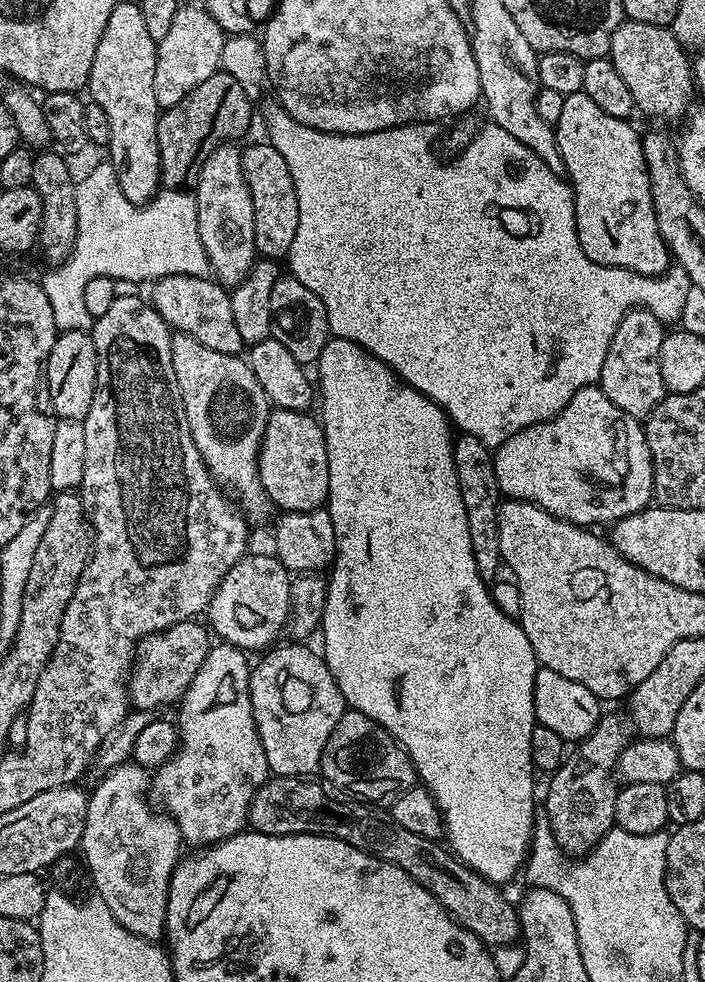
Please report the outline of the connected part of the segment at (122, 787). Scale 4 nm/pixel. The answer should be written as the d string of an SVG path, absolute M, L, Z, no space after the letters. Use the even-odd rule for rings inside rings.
M125 762L99 778L101 780L97 782L96 789L91 789L88 798L86 826L82 830L79 847L88 863L88 872L96 887L95 895L107 906L108 912L114 914L114 918L118 918L126 930L130 930L130 934L143 936L153 942L159 941L165 935L170 878L182 859L180 831L167 812L157 810L147 799L143 800L143 796L147 797L150 792L149 769L135 762Z

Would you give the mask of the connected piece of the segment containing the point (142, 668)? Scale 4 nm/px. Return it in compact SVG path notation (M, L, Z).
M199 619L178 622L139 641L128 681L128 698L133 709L153 713L156 708L164 708L167 704L179 705L190 682L194 682L194 674L198 674L208 657L210 632L200 623Z

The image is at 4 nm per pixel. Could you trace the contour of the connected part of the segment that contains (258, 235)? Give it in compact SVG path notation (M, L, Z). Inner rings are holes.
M267 142L252 144L241 151L242 170L250 198L254 206L254 242L261 257L279 261L287 257L294 246L294 234L298 234L298 194L294 194L294 182L286 166L286 158Z

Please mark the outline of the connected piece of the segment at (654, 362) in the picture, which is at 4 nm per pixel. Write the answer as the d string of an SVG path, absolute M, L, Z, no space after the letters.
M634 308L618 322L614 338L610 341L610 350L606 350L606 362L602 362L602 374L598 387L626 414L637 418L646 418L662 403L666 389L662 382L662 342L666 335L666 326L654 314L644 308Z

